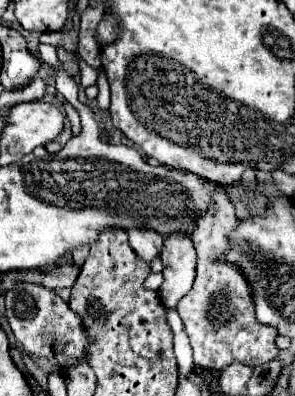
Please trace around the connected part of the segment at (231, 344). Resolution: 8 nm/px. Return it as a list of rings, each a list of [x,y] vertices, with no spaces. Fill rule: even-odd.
[[[223,188],[215,194],[215,200],[217,206],[211,206],[211,210],[199,218],[191,234],[197,250],[197,276],[193,288],[179,300],[175,310],[179,312],[185,324],[185,332],[191,340],[195,366],[209,366],[217,372],[233,362],[261,366],[277,358],[279,348],[275,338],[279,330],[255,320],[255,306],[247,276],[243,276],[239,266],[221,262],[223,254],[229,252],[229,234],[239,226],[239,220]]]

